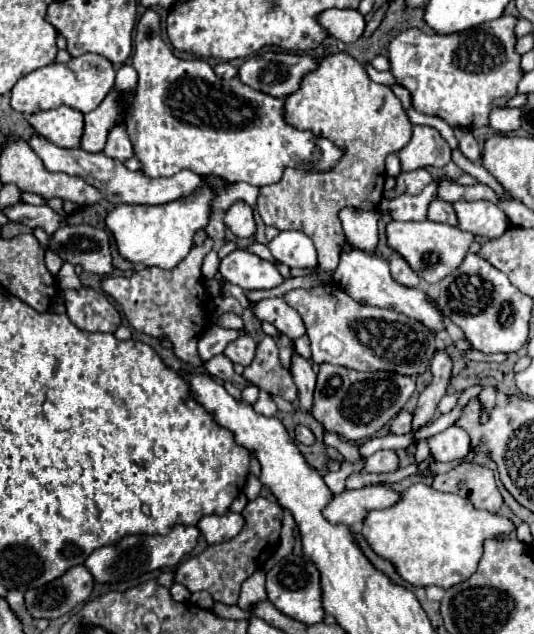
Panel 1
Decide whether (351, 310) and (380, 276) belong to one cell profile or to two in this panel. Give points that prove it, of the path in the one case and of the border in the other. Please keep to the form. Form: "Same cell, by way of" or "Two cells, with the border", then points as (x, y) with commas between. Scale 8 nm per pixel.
Two cells, with the border (337, 285), (356, 302), (360, 302), (360, 304), (369, 304), (378, 308), (389, 309)

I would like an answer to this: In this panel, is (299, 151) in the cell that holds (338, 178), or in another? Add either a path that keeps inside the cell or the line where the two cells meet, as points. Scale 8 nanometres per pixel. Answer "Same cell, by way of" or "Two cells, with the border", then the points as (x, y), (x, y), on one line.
Two cells, with the border (289, 168), (304, 169), (306, 172), (316, 171), (324, 173), (332, 171), (343, 158)

